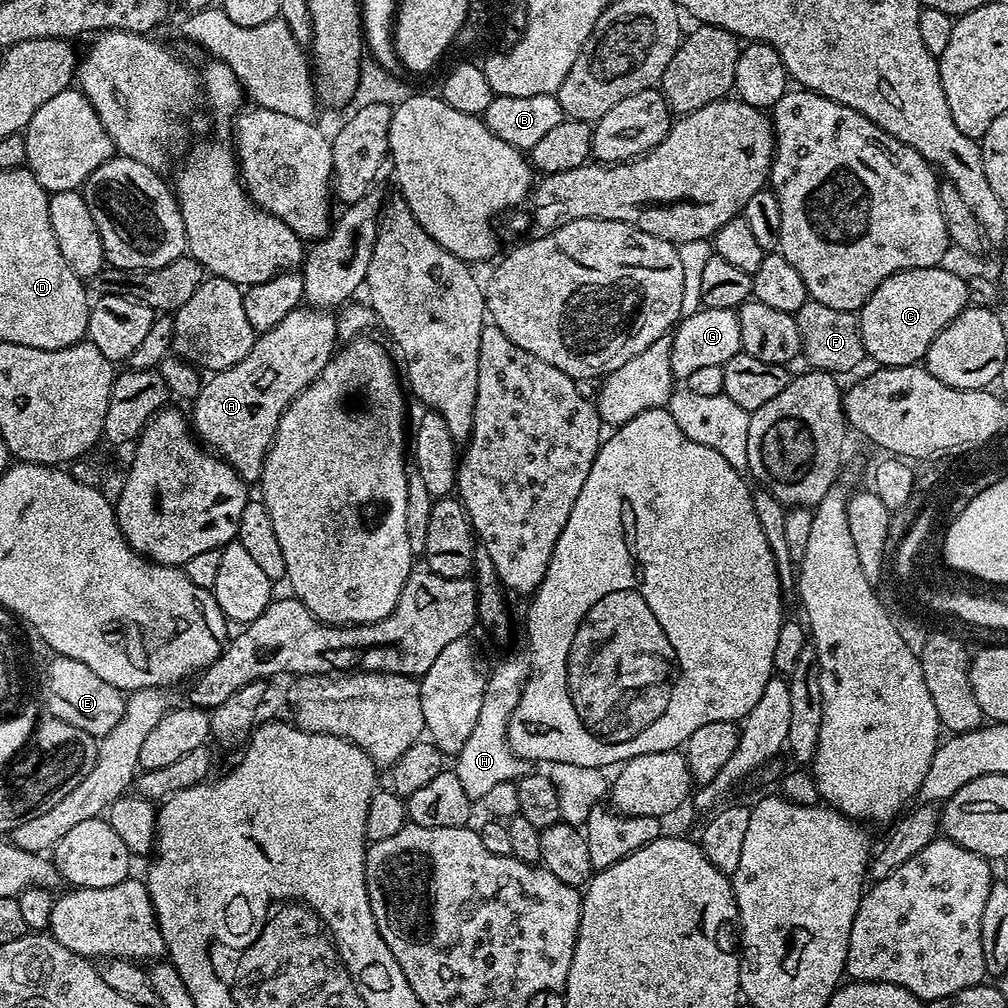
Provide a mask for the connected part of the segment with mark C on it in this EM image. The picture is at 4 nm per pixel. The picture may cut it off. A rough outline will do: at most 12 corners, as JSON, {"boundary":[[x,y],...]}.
{"boundary":[[944,267],[895,272],[858,313],[864,355],[920,364],[969,307]]}

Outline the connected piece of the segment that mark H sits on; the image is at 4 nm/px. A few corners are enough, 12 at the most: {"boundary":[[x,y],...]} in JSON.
{"boundary":[[504,660],[466,746],[455,757],[462,790],[480,802],[525,775],[508,723],[530,664]]}

